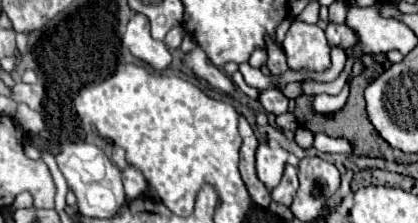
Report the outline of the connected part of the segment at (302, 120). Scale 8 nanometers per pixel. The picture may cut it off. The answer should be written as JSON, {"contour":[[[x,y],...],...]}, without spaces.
{"contour":[[[363,57],[361,63],[363,63],[365,69],[363,69],[361,75],[357,75],[357,77],[351,79],[351,83],[349,83],[349,97],[347,97],[347,103],[345,103],[343,109],[335,111],[333,115],[315,113],[313,111],[313,95],[305,95],[303,93],[301,97],[297,97],[297,105],[295,105],[293,115],[297,117],[297,121],[299,121],[301,127],[305,127],[305,129],[309,129],[313,133],[321,133],[323,131],[323,133],[327,133],[331,137],[347,137],[353,143],[353,147],[355,147],[355,151],[353,151],[355,155],[367,155],[367,157],[383,157],[383,159],[387,159],[387,157],[391,157],[391,147],[377,135],[377,131],[373,131],[373,125],[367,121],[367,115],[365,115],[363,91],[365,91],[369,79],[373,77],[373,59],[371,57]]]}

